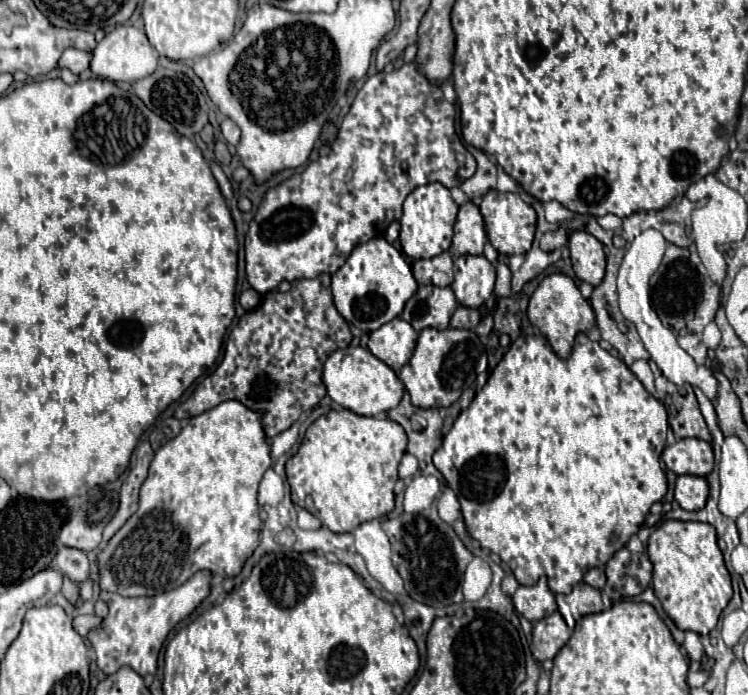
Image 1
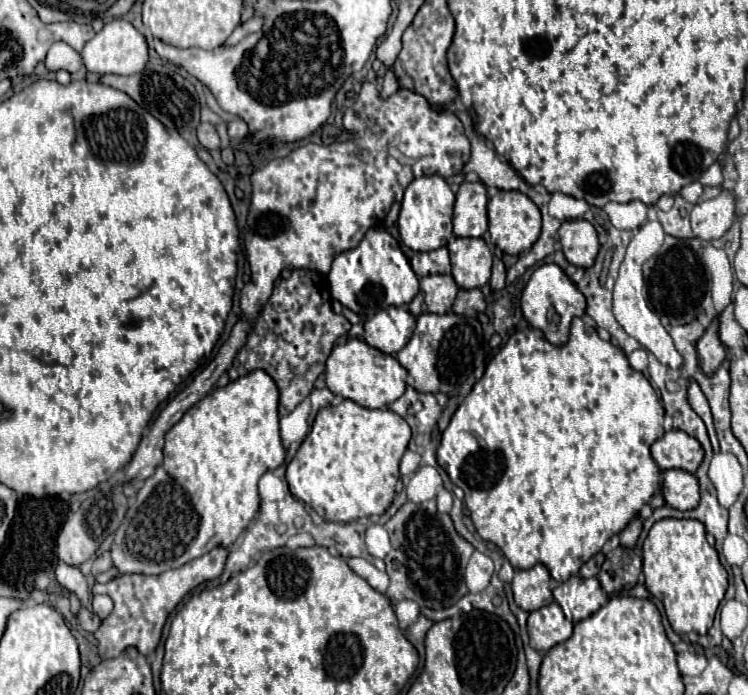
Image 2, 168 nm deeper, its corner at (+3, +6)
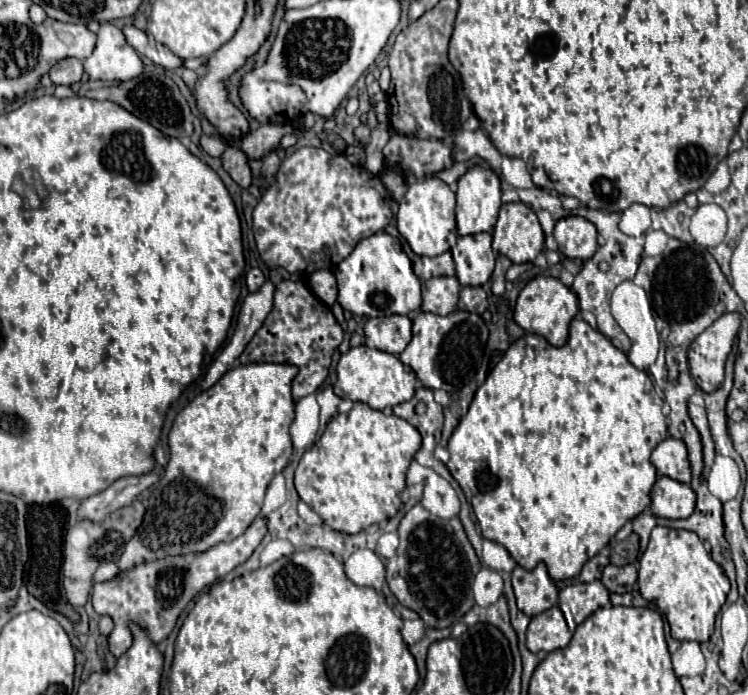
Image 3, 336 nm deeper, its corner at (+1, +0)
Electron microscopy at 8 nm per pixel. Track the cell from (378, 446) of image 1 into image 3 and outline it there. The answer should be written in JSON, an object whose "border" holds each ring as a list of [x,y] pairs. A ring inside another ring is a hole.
{"border":[[[354,403],[350,413],[338,413],[322,433],[318,447],[312,447],[300,459],[294,485],[304,503],[308,503],[326,525],[334,531],[354,535],[362,529],[394,517],[402,505],[402,491],[406,489],[406,469],[422,445],[418,429],[391,412],[374,411],[366,403]]]}

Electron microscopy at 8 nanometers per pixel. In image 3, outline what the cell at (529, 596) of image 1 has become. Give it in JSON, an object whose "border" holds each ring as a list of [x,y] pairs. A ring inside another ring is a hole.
{"border":[[[538,563],[532,571],[518,565],[512,571],[512,587],[520,611],[528,617],[540,615],[542,611],[558,605],[558,589],[542,563]]]}

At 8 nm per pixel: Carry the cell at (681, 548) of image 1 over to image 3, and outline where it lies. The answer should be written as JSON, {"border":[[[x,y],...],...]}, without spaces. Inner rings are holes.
{"border":[[[656,527],[638,561],[638,589],[646,601],[654,601],[666,615],[674,639],[704,643],[714,631],[716,613],[726,601],[730,581],[704,549],[696,533]]]}

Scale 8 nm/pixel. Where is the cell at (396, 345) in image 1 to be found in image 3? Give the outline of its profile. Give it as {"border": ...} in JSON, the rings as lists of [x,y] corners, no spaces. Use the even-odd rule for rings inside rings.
{"border":[[[406,315],[368,319],[364,325],[366,345],[392,355],[400,355],[412,339],[410,327],[412,327],[412,321]]]}

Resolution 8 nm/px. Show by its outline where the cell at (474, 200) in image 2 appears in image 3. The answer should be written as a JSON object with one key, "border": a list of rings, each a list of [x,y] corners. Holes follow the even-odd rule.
{"border":[[[474,165],[460,179],[456,189],[456,223],[460,235],[474,235],[482,231],[492,231],[498,219],[498,211],[502,207],[502,191],[500,177],[488,167]]]}

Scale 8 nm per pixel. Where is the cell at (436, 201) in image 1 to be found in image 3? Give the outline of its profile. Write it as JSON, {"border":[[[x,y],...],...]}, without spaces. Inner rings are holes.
{"border":[[[426,177],[424,181],[412,181],[408,185],[408,191],[400,201],[396,219],[400,235],[410,243],[416,255],[434,257],[444,251],[450,251],[456,245],[458,231],[454,219],[454,205],[456,205],[454,191],[438,177]]]}

